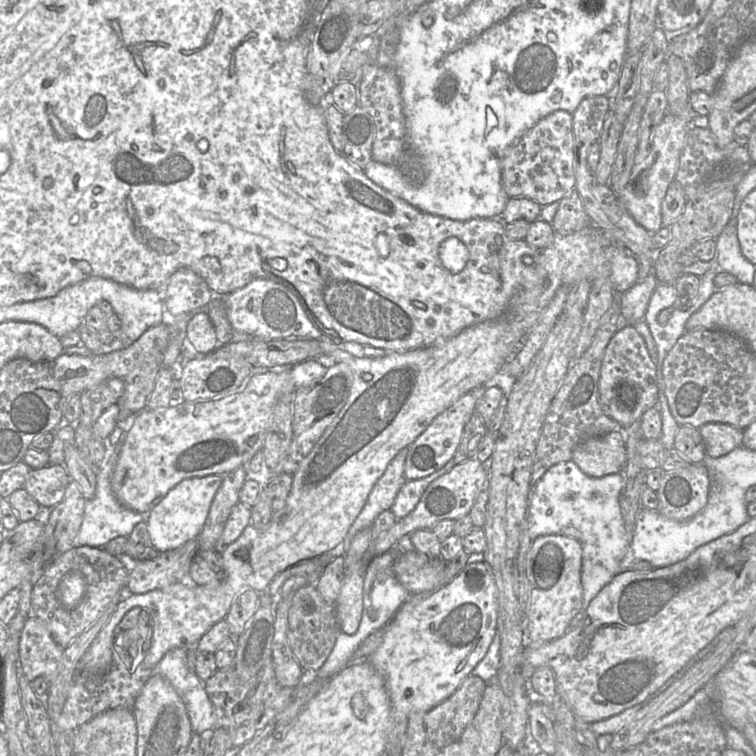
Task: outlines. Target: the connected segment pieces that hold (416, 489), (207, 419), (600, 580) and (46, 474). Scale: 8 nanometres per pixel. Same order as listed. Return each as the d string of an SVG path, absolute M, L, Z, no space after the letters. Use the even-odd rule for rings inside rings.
M453 458L448 461L441 469L428 475L427 477L407 480L402 488L399 490L394 504L391 507L391 511L397 519L402 519L409 515L416 507L420 501L426 488L431 482L433 482L438 477L447 473L455 466Z
M308 359L281 371L251 375L243 389L235 394L213 398L206 402L184 401L175 407L141 410L127 426L124 426L125 440L111 476L114 496L120 504L133 511L149 513L169 490L184 479L212 474L225 475L241 465L249 464L251 458L263 447L274 406L279 397L309 386L321 379L326 372L327 368L316 359Z
M569 460L551 466L532 487L527 513L527 526L532 540L539 536L559 534L566 526L573 526L581 533L583 601L580 611L570 621L569 630L575 629L583 621L590 602L601 589L616 575L630 569L635 561L619 505L619 495L625 484L622 473L592 478Z
M48 464L40 469L31 469L24 483L24 490L39 504L41 508L52 509L63 498L71 479L65 466Z

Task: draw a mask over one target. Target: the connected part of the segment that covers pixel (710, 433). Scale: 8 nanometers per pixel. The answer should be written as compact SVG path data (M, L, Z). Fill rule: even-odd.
M715 422L699 427L706 455L718 458L742 446L743 430L730 424Z

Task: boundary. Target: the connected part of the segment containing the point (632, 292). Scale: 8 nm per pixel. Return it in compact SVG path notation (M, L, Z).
M649 274L644 280L637 281L626 292L616 295L620 304L621 316L625 323L633 326L643 337L650 357L656 362L658 352L644 316L658 281L654 274Z

